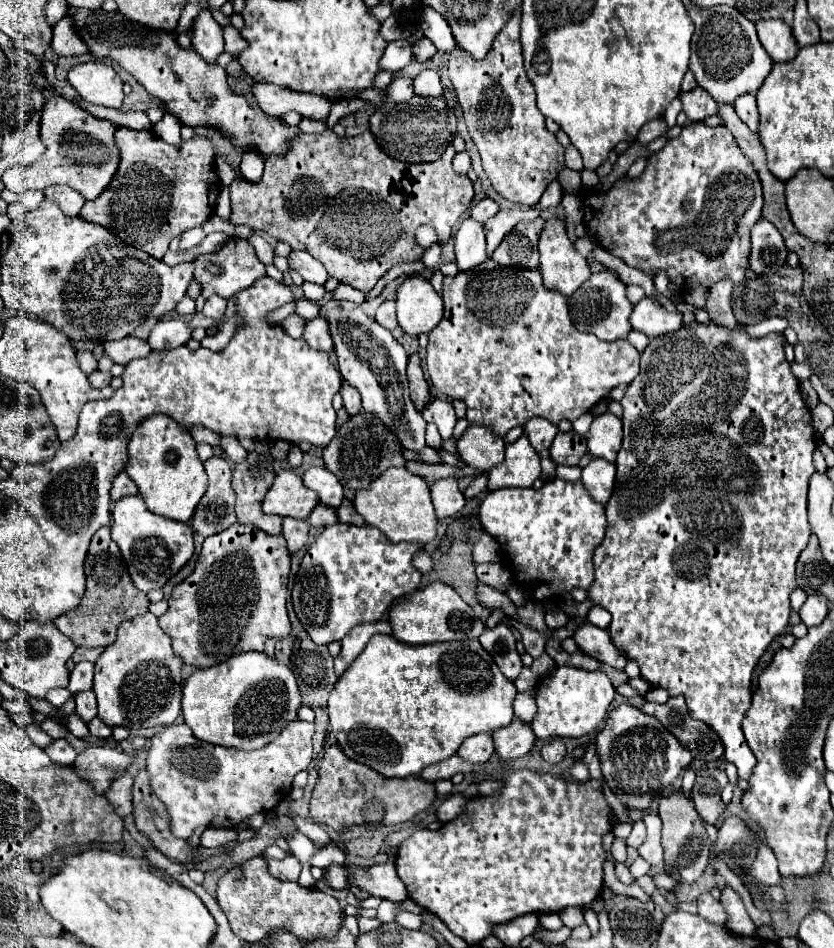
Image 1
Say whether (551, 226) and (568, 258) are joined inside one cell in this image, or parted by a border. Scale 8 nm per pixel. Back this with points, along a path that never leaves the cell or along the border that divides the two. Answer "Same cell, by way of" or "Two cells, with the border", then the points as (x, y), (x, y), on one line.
Same cell, by way of (562, 243)

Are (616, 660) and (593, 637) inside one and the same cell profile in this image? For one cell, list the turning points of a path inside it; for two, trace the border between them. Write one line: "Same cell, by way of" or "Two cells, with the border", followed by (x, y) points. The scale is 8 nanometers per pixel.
Same cell, by way of (605, 647)

